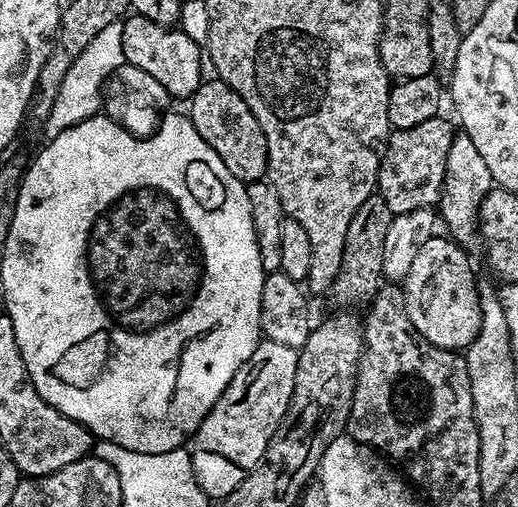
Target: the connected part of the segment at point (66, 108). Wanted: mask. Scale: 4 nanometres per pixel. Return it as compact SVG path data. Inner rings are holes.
M117 21L108 24L108 28L103 28L90 41L88 48L84 48L84 52L80 52L80 56L76 56L72 68L68 68L68 72L64 76L64 84L60 84L60 92L56 92L56 100L52 100L52 112L48 112L48 116L44 120L45 137L47 139L55 138L60 136L60 132L95 117L101 111L98 109L101 108L102 102L104 106L104 91L107 89L108 83L114 78L123 63L122 22Z

